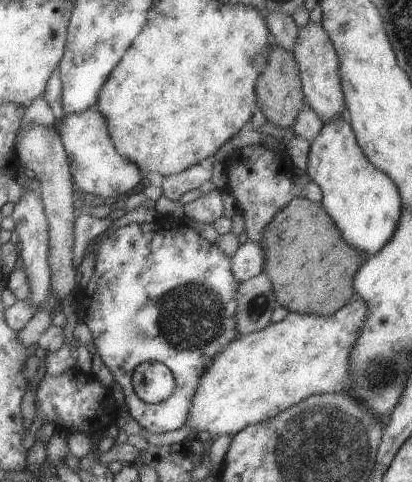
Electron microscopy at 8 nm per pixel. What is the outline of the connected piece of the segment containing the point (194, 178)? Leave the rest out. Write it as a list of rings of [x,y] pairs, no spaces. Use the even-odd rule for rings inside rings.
[[[198,163],[181,172],[164,175],[161,181],[162,195],[171,200],[179,197],[193,188],[202,188],[209,184],[210,170],[205,170]]]

